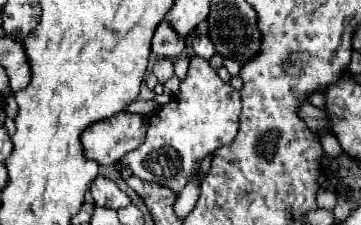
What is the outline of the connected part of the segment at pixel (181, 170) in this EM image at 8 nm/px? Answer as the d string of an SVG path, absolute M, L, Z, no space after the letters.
M191 57L189 59L189 71L187 77L181 79L181 91L179 95L171 97L169 103L161 105L157 113L149 117L149 127L147 127L147 137L143 145L123 157L123 163L133 171L143 181L157 183L163 187L169 187L175 195L181 193L181 189L195 179L195 173L199 169L199 163L207 157L213 155L219 147L231 145L231 141L237 135L239 127L239 113L241 113L241 95L231 87L231 83L223 81L217 71L209 65L207 59L203 57Z

